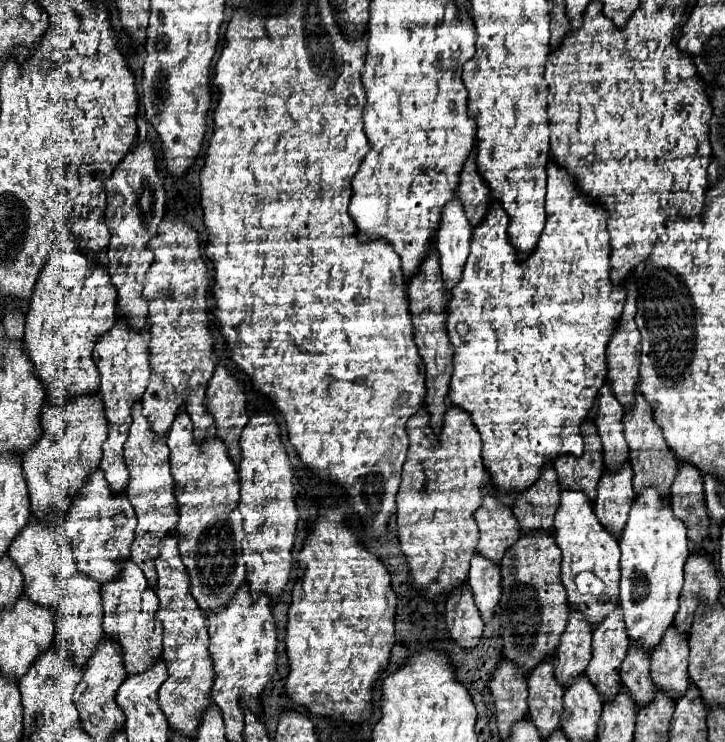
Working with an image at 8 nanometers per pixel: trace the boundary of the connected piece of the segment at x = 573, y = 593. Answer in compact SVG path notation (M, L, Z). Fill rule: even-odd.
M562 491L562 501L554 519L556 527L556 543L562 551L562 581L568 591L568 603L572 609L578 609L592 627L600 625L606 619L610 609L618 607L618 581L620 581L620 547L618 541L600 525L594 507L582 491ZM582 571L592 571L596 577L604 581L606 597L580 597L576 589L576 575Z

